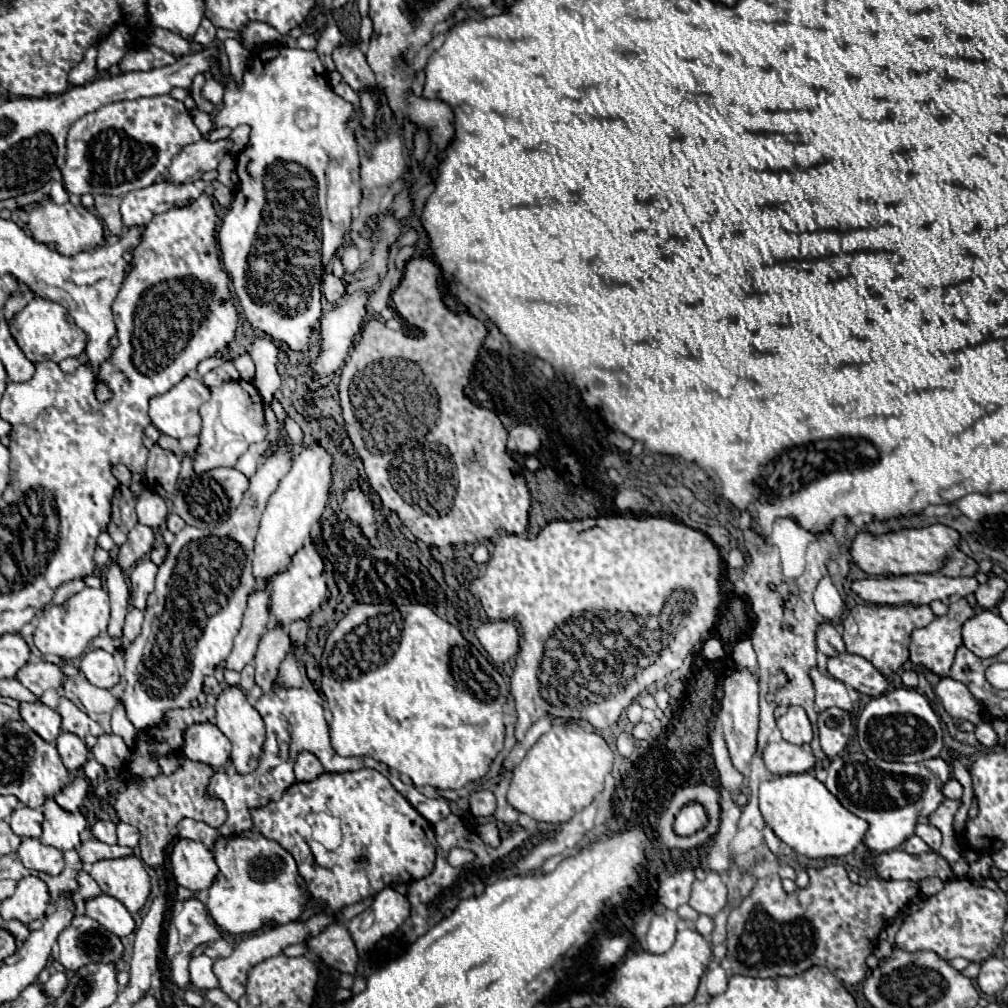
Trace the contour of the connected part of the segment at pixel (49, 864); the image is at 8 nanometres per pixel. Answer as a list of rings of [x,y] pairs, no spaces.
[[[34,837],[22,839],[22,843],[18,845],[18,855],[20,855],[24,867],[34,869],[34,871],[58,875],[64,869],[62,851],[58,851],[56,847],[42,845],[40,839],[34,839]]]

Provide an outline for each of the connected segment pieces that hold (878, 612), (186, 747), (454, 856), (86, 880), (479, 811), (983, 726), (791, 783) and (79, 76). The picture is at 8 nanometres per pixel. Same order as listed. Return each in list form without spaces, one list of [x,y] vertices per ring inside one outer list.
[[[860,603],[844,619],[844,643],[846,651],[864,657],[870,661],[880,673],[898,671],[908,661],[908,641],[910,633],[918,627],[924,627],[934,619],[934,613],[928,605],[872,605]]]
[[[194,723],[184,731],[182,751],[192,761],[222,767],[230,759],[230,749],[228,737],[212,723]]]
[[[454,849],[454,851],[450,851],[450,863],[452,863],[454,867],[466,865],[466,863],[470,863],[470,861],[474,861],[474,855],[472,855],[470,851],[466,851],[466,849]]]
[[[82,869],[78,871],[76,881],[78,881],[78,891],[80,891],[80,895],[84,899],[92,899],[92,897],[98,897],[102,893],[100,887],[98,887],[98,883],[86,871],[82,871]]]
[[[488,789],[472,793],[468,801],[470,801],[470,813],[474,817],[490,817],[496,811],[496,797]]]
[[[980,723],[980,725],[976,727],[974,735],[976,735],[976,739],[978,739],[982,745],[986,745],[986,747],[996,747],[996,733],[994,733],[994,729],[992,729],[990,723]]]
[[[812,773],[780,775],[764,781],[758,791],[764,823],[796,853],[806,857],[842,857],[852,853],[868,831],[868,821],[850,813]]]
[[[90,47],[90,51],[86,51],[84,59],[70,71],[68,81],[70,85],[84,85],[90,83],[98,77],[98,69],[96,69],[96,47]]]

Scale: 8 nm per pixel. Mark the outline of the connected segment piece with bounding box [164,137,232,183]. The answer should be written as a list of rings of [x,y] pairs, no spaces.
[[[200,139],[198,143],[192,143],[184,147],[174,159],[164,175],[164,179],[170,179],[174,183],[190,183],[200,179],[206,171],[212,171],[218,167],[218,163],[228,155],[232,149],[230,139],[220,139],[220,141],[208,141]]]

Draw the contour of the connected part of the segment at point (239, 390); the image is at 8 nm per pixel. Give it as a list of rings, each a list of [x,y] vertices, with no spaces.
[[[226,381],[218,387],[210,387],[210,399],[200,407],[202,433],[198,455],[194,459],[194,471],[210,471],[216,467],[234,467],[238,457],[252,445],[266,439],[264,403],[258,389],[248,381]]]

